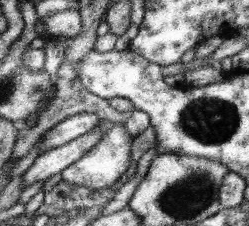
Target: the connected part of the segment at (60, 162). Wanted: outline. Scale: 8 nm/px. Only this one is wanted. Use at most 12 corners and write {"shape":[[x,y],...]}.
{"shape":[[94,128],[40,153],[22,175],[21,188],[47,181],[78,162],[102,138]]}

